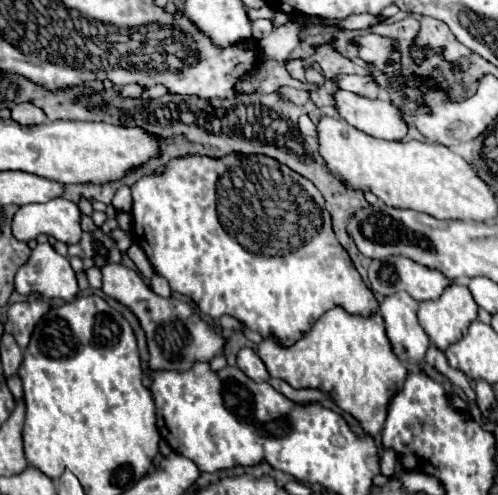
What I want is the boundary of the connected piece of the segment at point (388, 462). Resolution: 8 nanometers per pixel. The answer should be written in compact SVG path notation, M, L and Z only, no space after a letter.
M377 436L376 439L376 445L378 447L378 456L379 456L379 464L381 464L381 474L383 476L387 476L387 478L391 478L393 474L395 474L395 452L391 452L391 450L385 450L381 442L379 441Z

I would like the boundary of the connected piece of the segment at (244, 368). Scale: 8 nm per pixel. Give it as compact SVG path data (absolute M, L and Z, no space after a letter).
M241 348L237 352L237 368L241 368L241 372L245 372L255 382L267 382L269 380L269 374L265 370L265 364L249 348Z

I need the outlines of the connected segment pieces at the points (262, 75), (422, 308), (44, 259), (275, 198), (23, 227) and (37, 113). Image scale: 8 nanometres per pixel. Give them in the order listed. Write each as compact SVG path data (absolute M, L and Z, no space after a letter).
M267 62L265 66L259 66L251 74L247 74L239 84L237 90L243 94L251 92L273 92L277 86L289 86L298 90L304 90L311 94L318 90L318 86L311 83L295 82L289 78L283 62Z
M449 284L449 288L445 288L437 300L425 300L419 304L419 324L439 350L447 350L451 344L455 344L467 332L473 320L477 320L477 302L463 284Z
M49 242L37 244L31 258L17 270L15 290L23 296L39 294L43 298L61 298L65 302L71 302L79 292L69 260L57 254Z
M229 154L229 156L219 158L219 160L199 158L199 156L171 160L163 176L145 176L145 178L141 178L139 182L135 182L131 186L131 194L133 194L133 210L131 210L131 214L133 214L135 242L145 250L145 254L147 254L149 262L153 264L155 272L161 274L163 278L167 278L171 290L179 292L183 296L189 296L205 316L211 316L211 318L217 320L223 314L229 314L229 316L237 318L239 322L243 322L249 330L259 332L263 338L265 336L277 336L277 340L281 340L281 344L293 344L293 340L301 340L301 336L305 336L305 332L309 332L309 328L325 312L329 312L329 308L341 306L349 314L357 314L357 316L371 316L371 314L379 312L379 306L381 306L379 300L367 288L367 284L363 282L363 278L357 272L357 268L353 268L353 262L351 262L349 254L345 252L345 248L337 242L337 238L333 234L331 218L329 218L329 212L325 210L325 200L323 200L321 192L307 178L299 176L297 172L289 170L287 166L279 164L273 158Z
M55 198L45 204L27 204L19 208L13 220L13 236L29 242L39 234L53 236L59 242L77 244L81 240L81 210L67 198Z
M25 102L25 104L17 104L11 110L11 118L17 120L19 124L43 124L47 120L45 112L41 112L41 108Z

